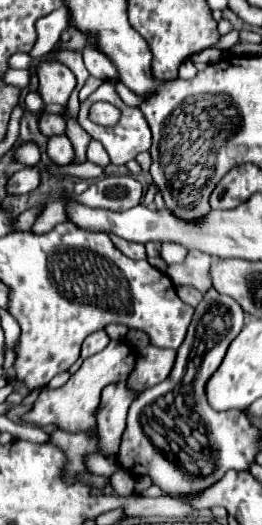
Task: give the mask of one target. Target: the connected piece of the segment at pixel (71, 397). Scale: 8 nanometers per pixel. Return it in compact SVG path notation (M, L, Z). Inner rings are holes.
M111 340L109 346L95 356L83 360L83 366L69 378L69 382L61 388L43 388L33 404L33 410L23 416L37 426L55 426L59 430L67 430L71 434L85 432L89 438L97 432L97 408L101 404L101 392L105 386L115 382L127 382L133 372L133 348L125 344L125 340Z

